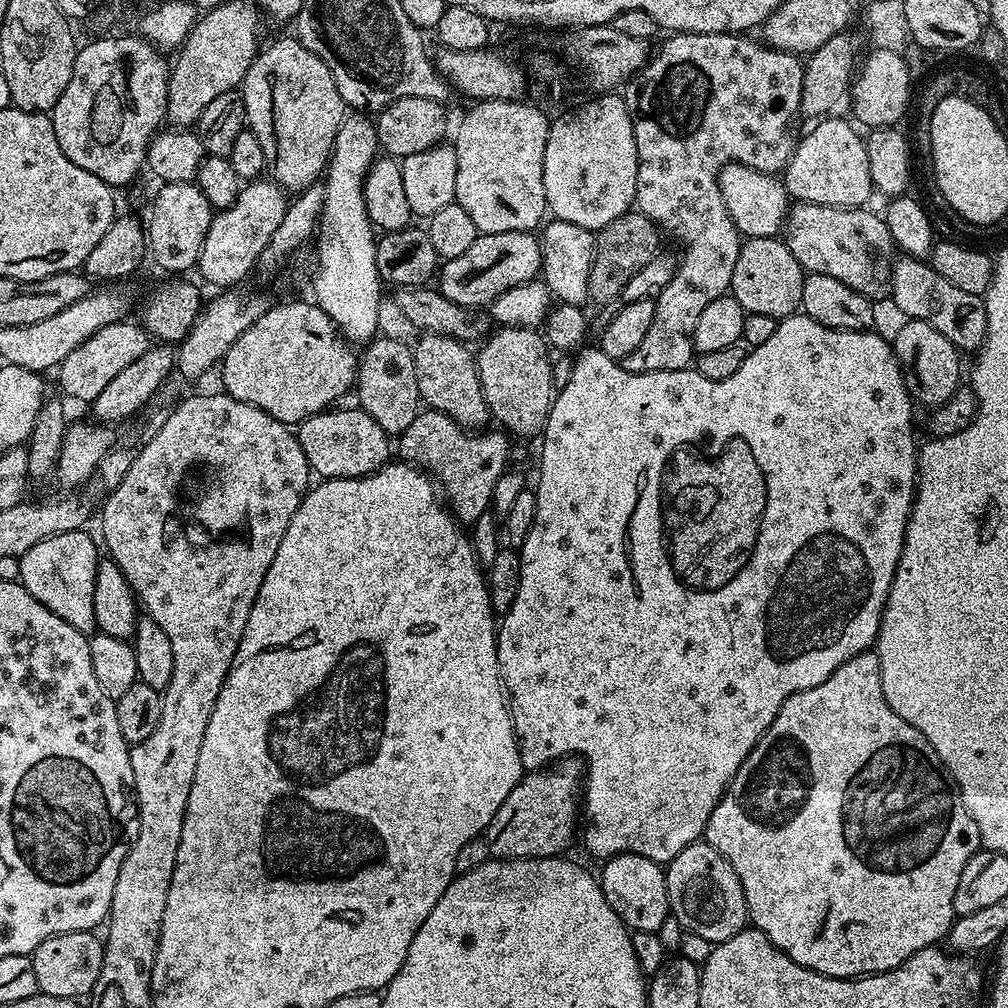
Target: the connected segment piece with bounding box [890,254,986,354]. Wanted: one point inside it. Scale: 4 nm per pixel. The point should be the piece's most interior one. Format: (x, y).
(918, 291)

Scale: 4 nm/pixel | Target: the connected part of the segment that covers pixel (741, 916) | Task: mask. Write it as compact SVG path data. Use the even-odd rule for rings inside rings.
M703 842L686 846L682 854L668 861L664 877L671 919L677 920L683 931L698 934L698 938L706 938L715 946L734 938L749 923L742 882L738 882L734 866L714 846Z

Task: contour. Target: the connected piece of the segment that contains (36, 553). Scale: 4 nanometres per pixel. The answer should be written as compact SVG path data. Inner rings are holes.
M87 531L67 532L54 534L38 546L30 546L26 554L20 557L19 583L25 590L46 610L58 614L62 622L70 622L74 630L85 634L97 631L94 618L94 582L96 581L96 568L102 559L101 549L87 536Z

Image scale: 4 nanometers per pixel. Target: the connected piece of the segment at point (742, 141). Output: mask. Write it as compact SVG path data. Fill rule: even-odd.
M678 32L669 35L667 37L669 40L653 56L651 53L650 59L644 67L627 84L623 85L622 95L632 119L634 142L637 143L638 172L635 207L646 218L656 221L657 225L673 224L676 227L677 238L688 247L684 252L684 257L683 254L679 257L673 280L662 290L660 296L655 298L654 322L650 322L650 331L646 333L646 338L642 338L638 350L634 350L634 354L626 354L626 358L622 362L627 372L650 374L651 372L677 372L688 368L694 360L692 335L694 334L694 326L698 323L698 317L701 316L702 310L706 310L706 306L710 306L710 302L714 302L714 298L722 298L731 289L734 278L734 262L738 262L742 237L726 210L726 202L722 202L718 179L720 169L729 162L735 162L750 166L759 172L776 174L792 157L794 144L793 141L788 141L788 127L791 126L792 119L795 116L797 118L801 111L805 61L795 52L783 52L777 48L769 48L759 39L756 39L757 41L751 40L750 37L751 35L748 34L733 34L731 32Z

